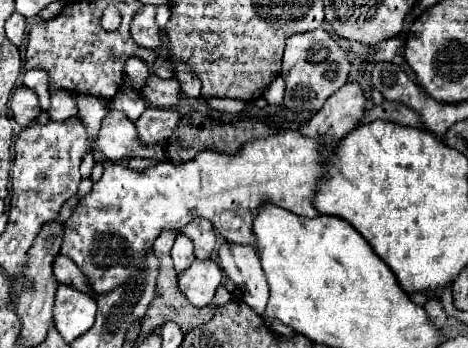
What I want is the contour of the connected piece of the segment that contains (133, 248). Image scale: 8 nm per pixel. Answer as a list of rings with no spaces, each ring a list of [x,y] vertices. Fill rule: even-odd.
[[[281,128],[269,138],[241,146],[237,154],[203,150],[181,166],[159,162],[137,172],[111,164],[65,222],[61,254],[73,258],[97,294],[109,294],[129,280],[137,270],[137,262],[145,260],[147,250],[159,236],[159,228],[183,228],[191,218],[203,216],[213,222],[225,240],[255,246],[251,224],[255,210],[261,206],[259,202],[271,202],[307,218],[319,214],[313,206],[313,196],[327,178],[327,162],[337,148],[335,144],[321,152],[323,144],[325,138],[321,136],[305,138],[299,130]],[[197,162],[203,162],[203,172],[197,170]]]

